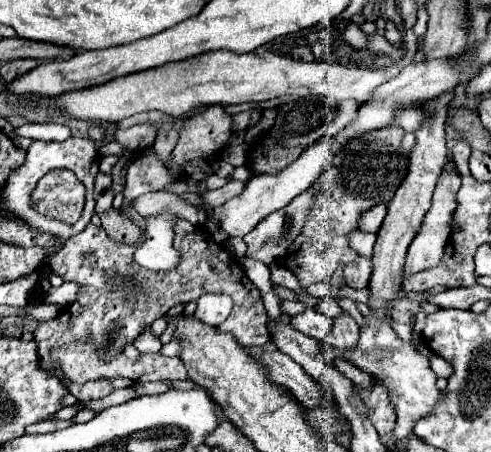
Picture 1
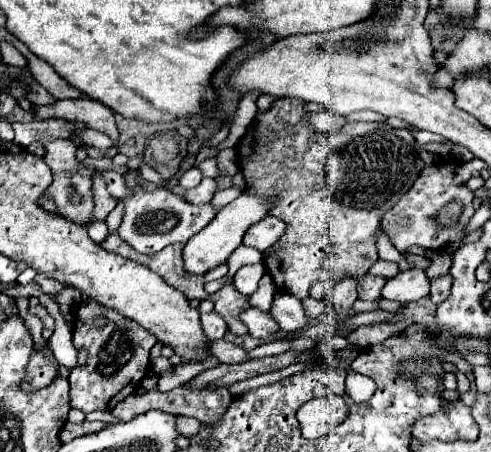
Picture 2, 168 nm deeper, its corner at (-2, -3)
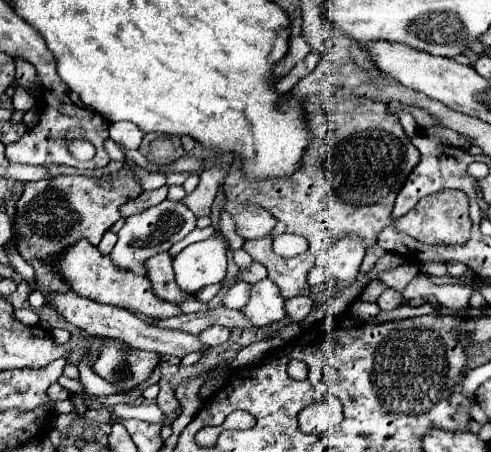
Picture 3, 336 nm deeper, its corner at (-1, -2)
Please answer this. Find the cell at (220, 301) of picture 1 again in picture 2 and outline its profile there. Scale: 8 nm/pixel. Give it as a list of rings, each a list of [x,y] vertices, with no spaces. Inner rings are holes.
[[[215,309],[209,311],[209,313],[203,313],[203,315],[201,315],[201,325],[203,325],[205,335],[207,335],[209,339],[213,339],[213,341],[221,339],[221,337],[225,335],[225,331],[227,331],[227,323],[225,323],[225,319],[223,319]]]

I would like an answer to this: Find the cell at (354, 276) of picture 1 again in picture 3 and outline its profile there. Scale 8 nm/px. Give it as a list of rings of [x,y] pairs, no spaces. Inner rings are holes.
[[[380,280],[370,282],[370,284],[364,288],[364,292],[362,292],[362,302],[376,302],[378,296],[380,296],[384,290],[386,290],[386,284],[384,284],[384,282],[380,282]]]

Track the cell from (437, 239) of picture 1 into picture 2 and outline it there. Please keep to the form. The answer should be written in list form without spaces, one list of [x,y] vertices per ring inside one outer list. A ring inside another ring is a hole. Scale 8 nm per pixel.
[[[413,267],[409,271],[399,271],[397,277],[391,277],[381,293],[385,299],[411,303],[429,295],[429,279],[425,269]]]

